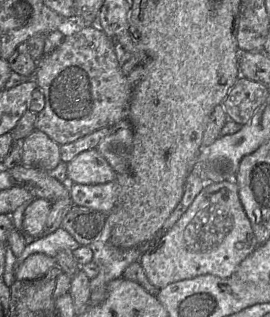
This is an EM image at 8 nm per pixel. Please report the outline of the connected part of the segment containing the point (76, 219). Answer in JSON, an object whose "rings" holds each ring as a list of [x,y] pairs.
{"rings":[[[74,205],[62,226],[81,246],[89,246],[100,236],[107,214],[88,207]]]}

